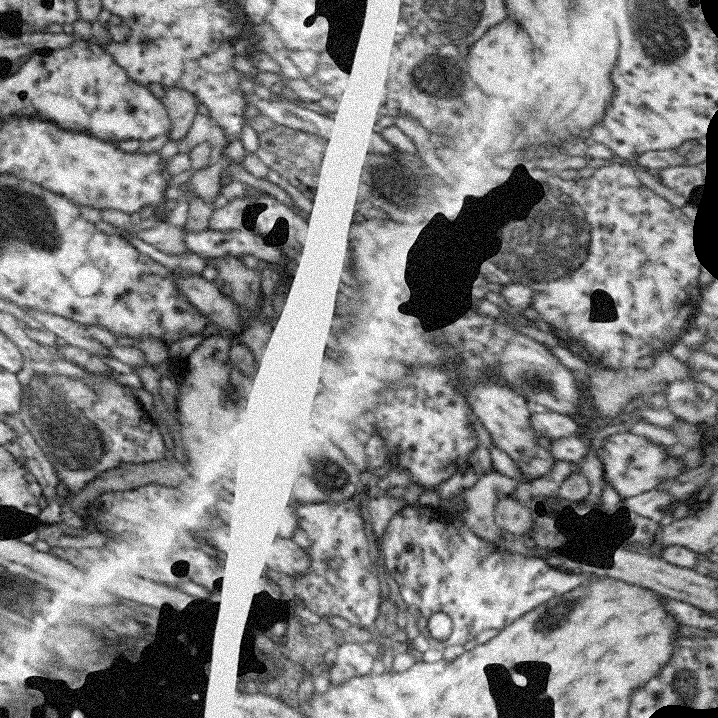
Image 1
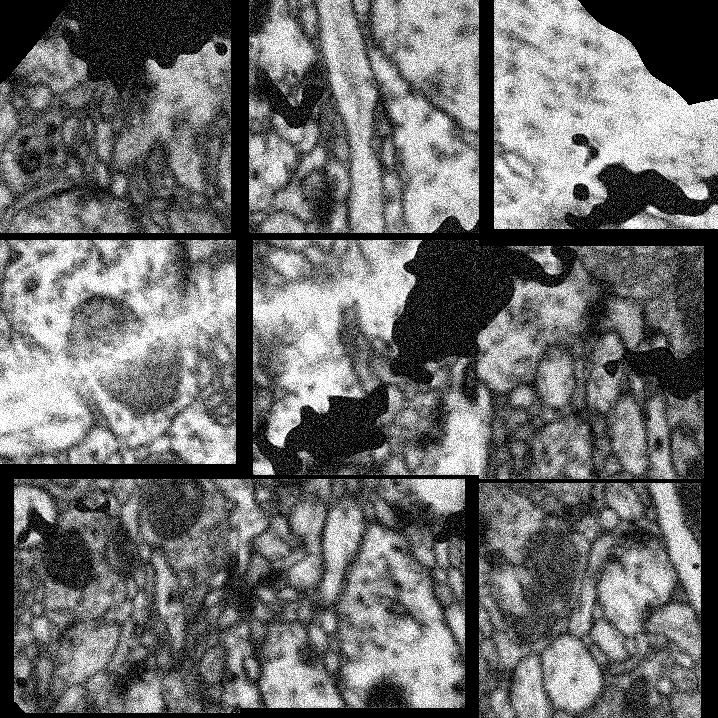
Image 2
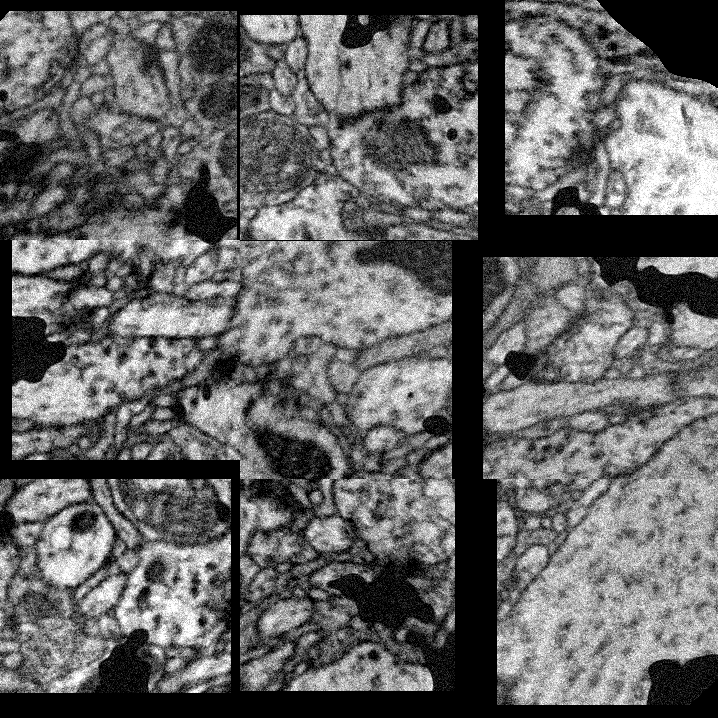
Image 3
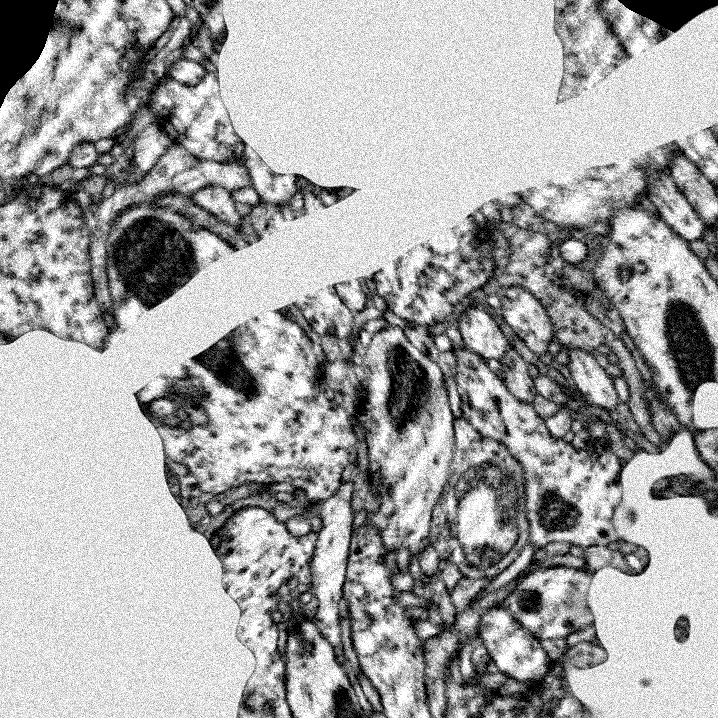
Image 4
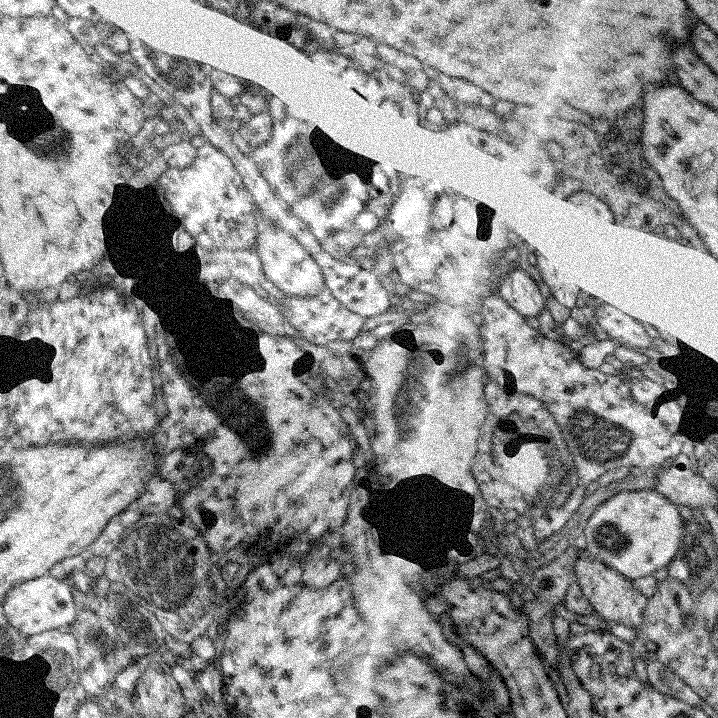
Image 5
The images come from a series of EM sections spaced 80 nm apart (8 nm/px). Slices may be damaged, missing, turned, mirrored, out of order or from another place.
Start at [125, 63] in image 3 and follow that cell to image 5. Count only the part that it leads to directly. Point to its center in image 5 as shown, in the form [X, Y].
[161, 694]

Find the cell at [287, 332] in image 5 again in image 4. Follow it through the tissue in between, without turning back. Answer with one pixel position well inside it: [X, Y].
[218, 201]

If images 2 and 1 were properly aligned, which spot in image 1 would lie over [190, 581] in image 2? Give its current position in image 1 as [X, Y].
[272, 130]

